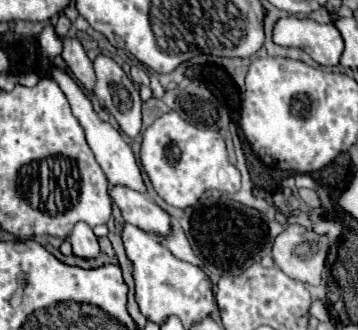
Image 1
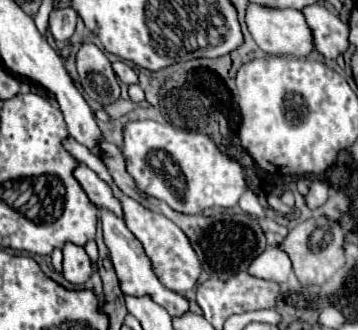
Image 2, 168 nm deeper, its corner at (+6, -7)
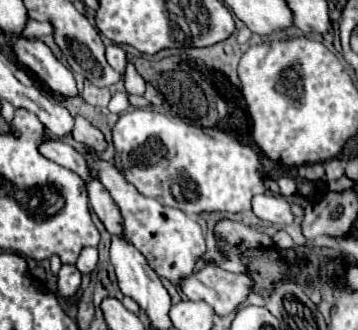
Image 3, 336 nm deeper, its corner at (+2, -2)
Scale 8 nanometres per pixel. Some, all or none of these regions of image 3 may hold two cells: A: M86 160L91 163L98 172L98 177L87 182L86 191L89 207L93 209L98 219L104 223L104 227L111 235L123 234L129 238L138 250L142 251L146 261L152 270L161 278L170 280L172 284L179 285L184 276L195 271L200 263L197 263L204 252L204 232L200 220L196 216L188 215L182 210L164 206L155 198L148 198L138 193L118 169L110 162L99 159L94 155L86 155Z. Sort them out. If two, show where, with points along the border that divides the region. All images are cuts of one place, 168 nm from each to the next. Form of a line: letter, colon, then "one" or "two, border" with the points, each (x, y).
A: two, border (98, 177), (114, 202), (114, 206), (118, 211), (119, 227), (123, 233)

